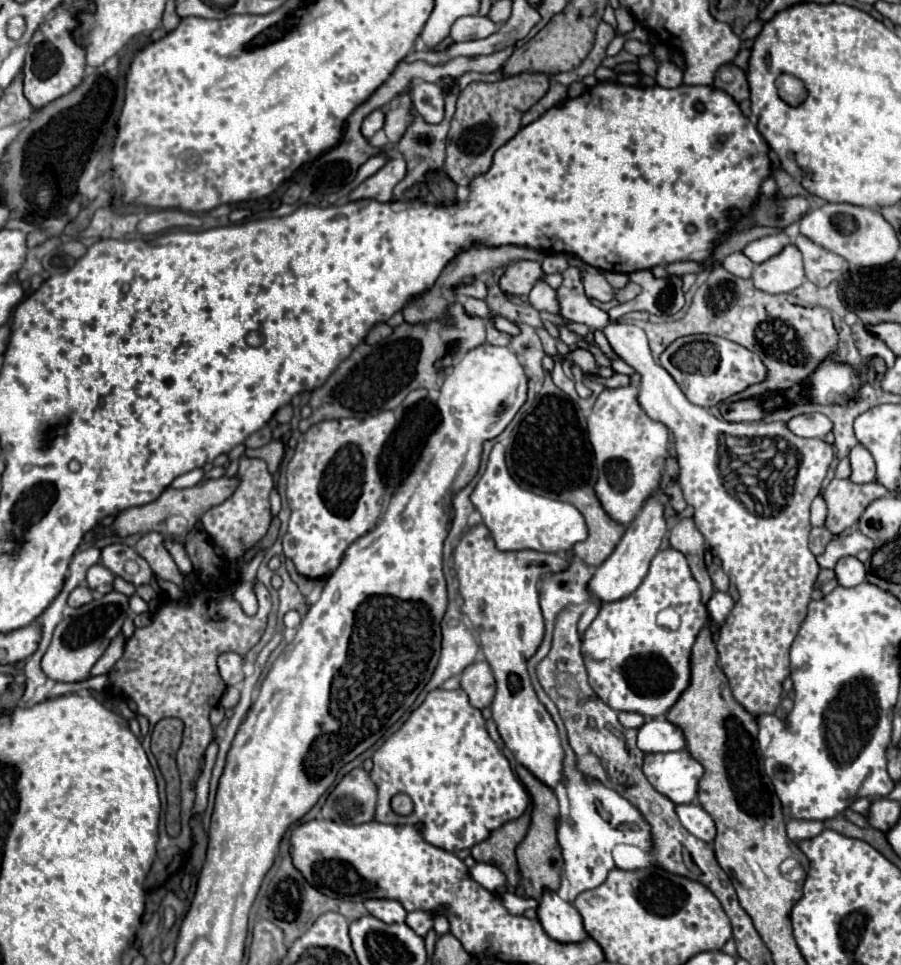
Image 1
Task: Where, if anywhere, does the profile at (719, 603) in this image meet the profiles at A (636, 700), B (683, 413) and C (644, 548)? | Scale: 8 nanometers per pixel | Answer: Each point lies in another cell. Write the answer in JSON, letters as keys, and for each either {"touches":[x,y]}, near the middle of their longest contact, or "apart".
{"A":{"touches":[708,614]},"B":{"touches":[727,617]},"C":"apart"}

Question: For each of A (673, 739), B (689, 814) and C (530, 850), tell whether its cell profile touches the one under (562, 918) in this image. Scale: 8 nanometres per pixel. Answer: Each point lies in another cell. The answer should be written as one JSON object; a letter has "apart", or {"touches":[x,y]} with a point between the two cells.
{"A":"apart","B":"apart","C":{"touches":[544,890]}}

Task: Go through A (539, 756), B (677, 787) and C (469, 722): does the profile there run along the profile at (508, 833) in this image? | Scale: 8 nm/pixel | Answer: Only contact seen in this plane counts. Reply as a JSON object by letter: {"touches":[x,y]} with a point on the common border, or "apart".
{"A":"apart","B":"apart","C":{"touches":[494,830]}}

